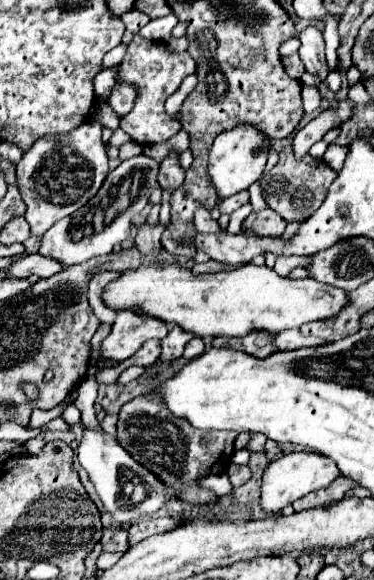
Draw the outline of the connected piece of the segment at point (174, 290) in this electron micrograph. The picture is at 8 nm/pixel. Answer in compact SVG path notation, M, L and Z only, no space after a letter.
M152 263L152 265L140 265L138 269L128 269L118 275L116 281L108 283L102 291L102 301L106 307L124 311L130 309L138 315L160 319L168 325L178 325L184 331L196 335L196 337L244 337L244 333L264 329L272 335L284 331L284 329L298 329L304 323L323 320L324 317L332 317L346 305L346 293L342 289L336 289L332 285L318 283L314 279L288 279L280 277L274 269L256 267L256 265L244 265L232 271L220 271L220 273L202 273L194 275L190 269L182 265L170 265L170 263Z

